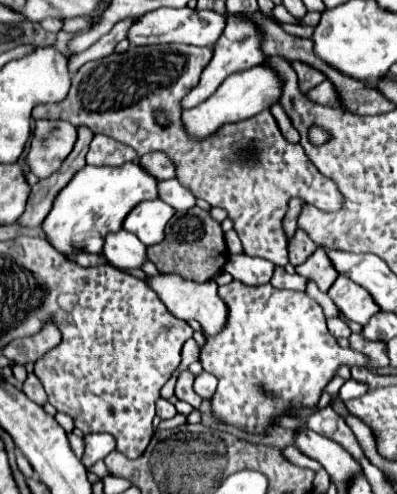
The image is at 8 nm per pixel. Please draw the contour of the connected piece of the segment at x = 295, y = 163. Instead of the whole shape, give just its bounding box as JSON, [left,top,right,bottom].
[32,44,344,266]

